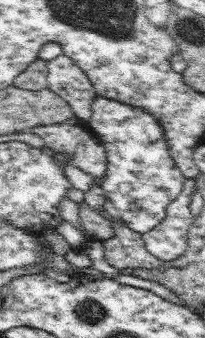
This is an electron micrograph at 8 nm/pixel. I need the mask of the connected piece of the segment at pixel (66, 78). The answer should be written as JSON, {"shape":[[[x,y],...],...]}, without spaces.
{"shape":[[[60,55],[56,59],[47,62],[47,88],[60,95],[70,104],[70,107],[74,110],[75,117],[86,121],[90,119],[91,103],[97,92],[89,79],[87,79],[86,74],[66,55]]]}

